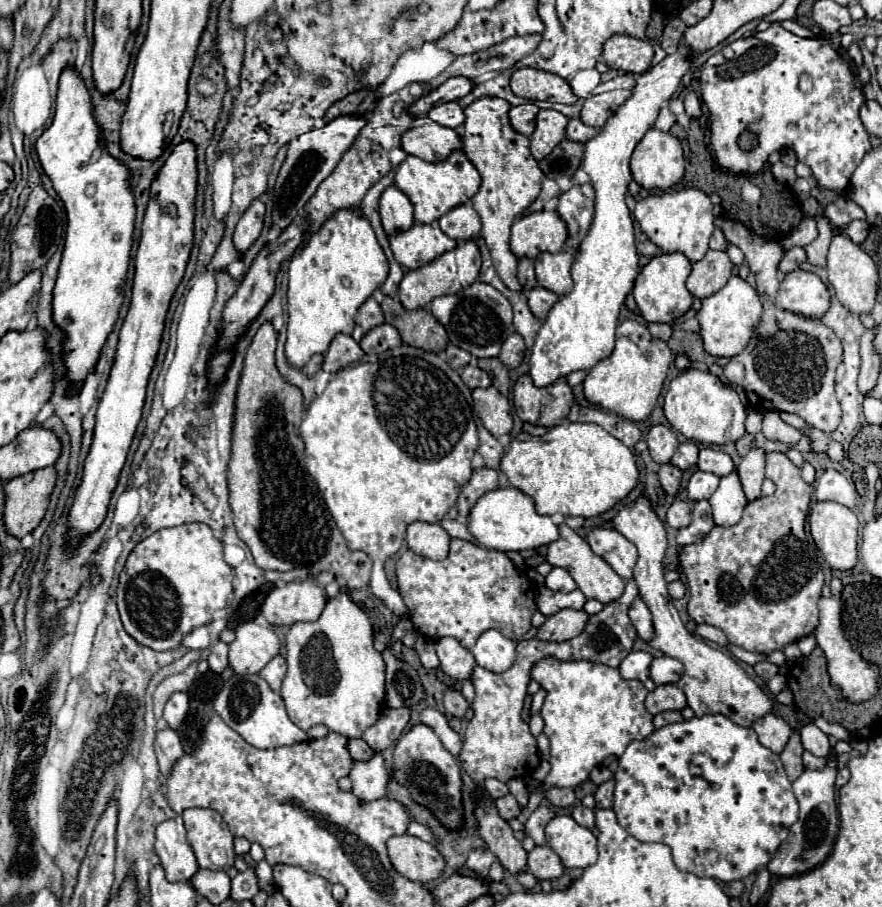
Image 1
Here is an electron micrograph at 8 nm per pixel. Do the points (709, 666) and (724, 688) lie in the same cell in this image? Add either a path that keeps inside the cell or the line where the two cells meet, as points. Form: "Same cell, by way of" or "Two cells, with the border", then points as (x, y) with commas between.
Same cell, by way of (715, 677)

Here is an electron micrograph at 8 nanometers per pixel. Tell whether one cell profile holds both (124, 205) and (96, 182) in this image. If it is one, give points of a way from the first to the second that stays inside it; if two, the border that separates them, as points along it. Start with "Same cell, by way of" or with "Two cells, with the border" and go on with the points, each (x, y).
Same cell, by way of (113, 198)

